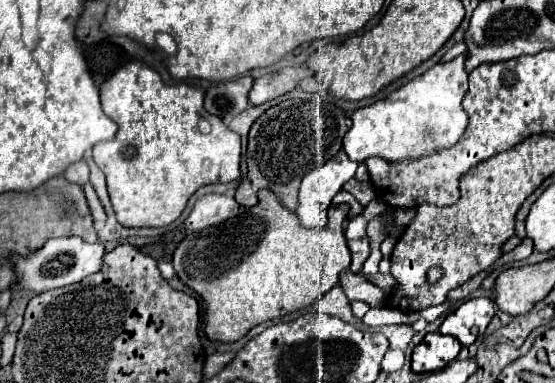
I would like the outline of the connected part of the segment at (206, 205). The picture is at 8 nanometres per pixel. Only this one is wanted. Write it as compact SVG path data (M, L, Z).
M208 193L204 197L200 197L192 209L192 213L188 215L188 219L184 221L186 231L202 231L210 225L220 225L226 219L234 217L234 213L242 213L244 207L242 205L234 205L236 201L232 197L226 195L218 195L218 193Z

